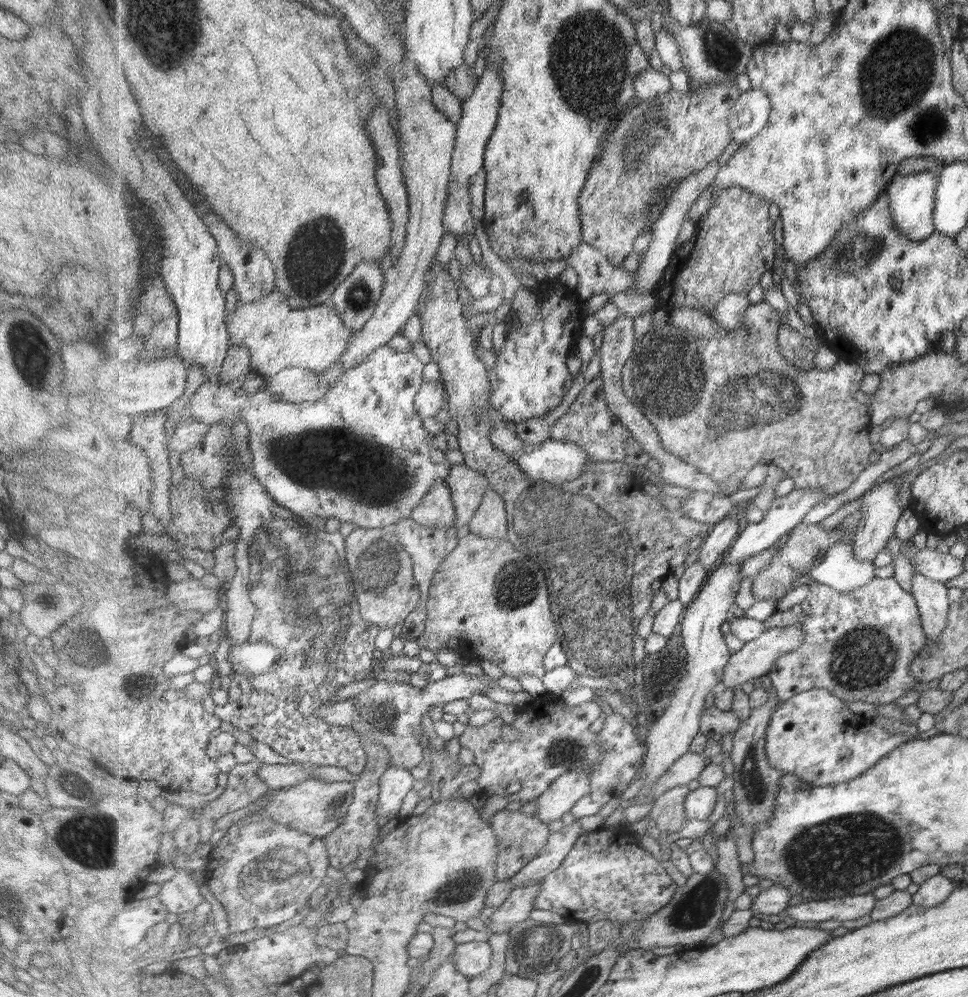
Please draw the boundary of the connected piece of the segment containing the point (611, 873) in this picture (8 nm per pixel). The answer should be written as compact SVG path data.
M601 827L583 831L555 873L540 882L537 910L550 910L566 921L609 920L617 929L630 920L644 920L665 908L679 890L665 866L639 843L636 829Z

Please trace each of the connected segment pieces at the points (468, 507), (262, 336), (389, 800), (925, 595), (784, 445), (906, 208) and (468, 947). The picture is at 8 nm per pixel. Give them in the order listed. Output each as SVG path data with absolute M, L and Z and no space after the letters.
M461 463L451 467L447 482L458 512L455 526L469 525L484 503L486 492L492 488L490 480L483 473Z
M277 289L255 303L240 301L235 310L228 311L226 319L231 345L249 348L252 368L260 376L274 377L293 367L321 374L340 360L353 340L353 332L345 326L332 304L291 308Z
M389 768L381 778L379 805L377 805L377 818L398 818L399 810L403 806L405 796L413 790L415 778L407 768Z
M920 572L913 573L911 594L918 600L920 619L928 640L939 640L948 625L949 587L933 581Z
M761 303L761 304L753 304L749 310L747 310L746 314L746 325L745 328L741 326L739 330L727 330L723 328L722 325L719 325L719 332L717 332L717 336L713 336L713 338L699 338L699 336L695 336L695 334L691 334L688 331L684 331L685 334L683 334L683 338L681 340L674 340L669 335L669 330L671 330L673 325L669 322L669 320L666 323L660 324L657 327L653 327L652 330L643 338L643 340L638 340L637 345L635 345L633 354L631 355L631 358L627 361L626 367L624 368L623 374L622 374L622 383L623 383L623 390L625 390L625 393L627 393L627 397L635 403L635 405L639 406L639 409L643 411L643 415L647 417L647 420L657 429L657 432L659 433L659 436L661 437L663 448L667 450L667 452L670 452L671 454L674 454L675 456L678 456L683 462L686 462L687 464L693 465L694 467L697 467L701 472L710 474L721 486L723 492L725 491L731 491L736 492L737 490L741 489L741 481L745 476L747 476L747 472L751 472L751 468L753 466L757 466L757 464L774 464L775 466L778 466L779 468L782 468L787 476L791 477L793 476L794 481L796 482L796 488L805 490L805 489L813 489L814 491L823 491L826 494L826 498L824 498L823 501L826 501L829 497L835 496L836 494L839 494L840 492L843 492L844 490L847 490L859 478L859 475L867 468L867 466L870 465L871 462L871 453L875 449L876 446L874 446L869 441L869 428L872 426L871 422L869 421L869 412L867 412L867 405L861 404L861 402L857 402L855 400L855 393L862 391L862 382L866 375L866 370L859 366L858 364L845 361L845 360L839 360L834 367L827 369L827 370L820 370L820 369L800 369L799 366L794 365L785 355L783 355L782 348L779 346L779 332L780 328L782 327L781 324L781 316L780 312L775 310L771 304L768 303Z
M931 171L905 176L897 174L885 190L891 199L890 209L895 224L910 240L925 240L936 231L934 214L939 183L940 175Z
M484 936L476 940L458 944L454 952L454 963L461 974L474 979L493 962L493 947Z

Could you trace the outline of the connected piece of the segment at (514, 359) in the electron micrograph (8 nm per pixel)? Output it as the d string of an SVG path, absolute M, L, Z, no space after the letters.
M543 280L539 283L545 286L542 297L537 296L538 313L527 325L521 323L517 314L512 314L509 335L505 345L497 350L498 363L490 370L491 403L501 419L512 425L527 419L545 416L555 411L566 400L572 388L575 375L569 372L567 360L571 350L577 344L583 332L583 318L581 305L586 303L574 290L568 290L559 284L559 280Z

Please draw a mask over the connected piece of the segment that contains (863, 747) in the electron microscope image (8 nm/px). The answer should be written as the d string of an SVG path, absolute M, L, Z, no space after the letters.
M813 689L779 701L767 729L767 758L771 767L793 774L811 786L834 786L856 780L883 757L901 747L905 737L888 732L882 725L849 710L849 706L827 689Z

